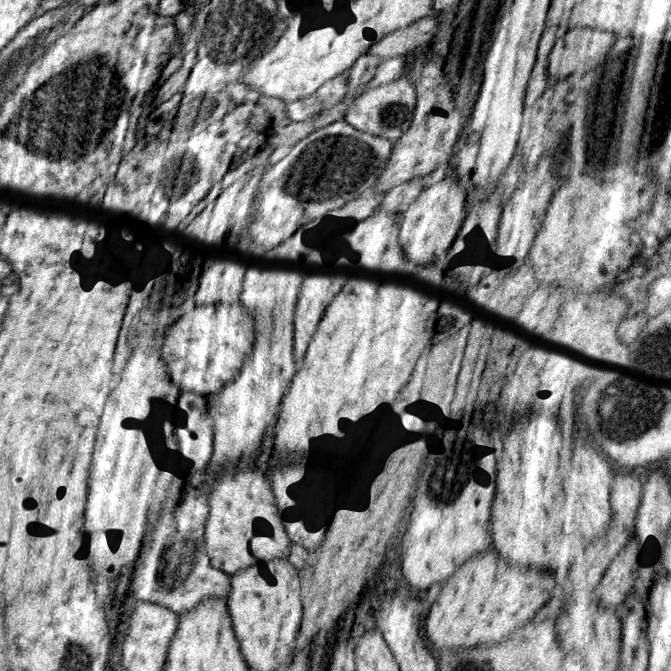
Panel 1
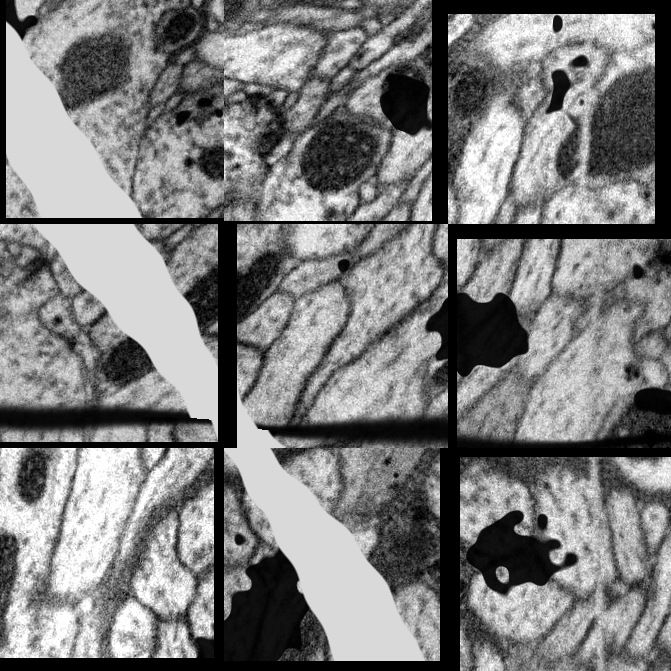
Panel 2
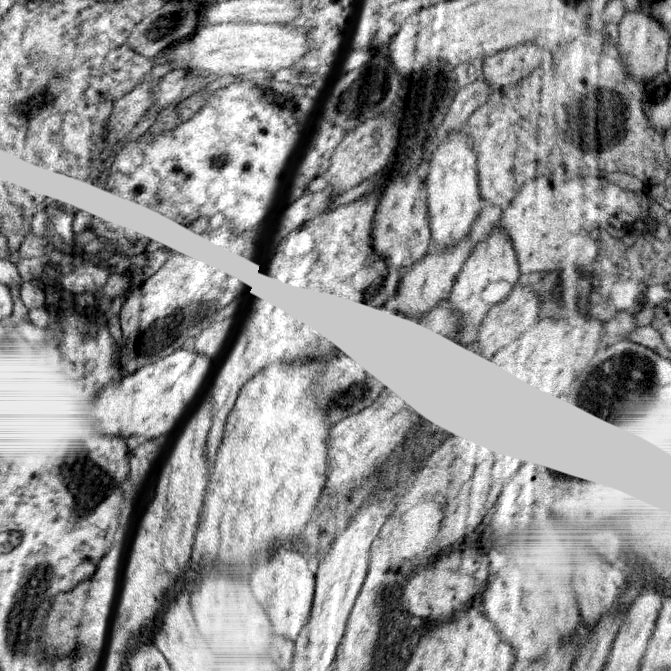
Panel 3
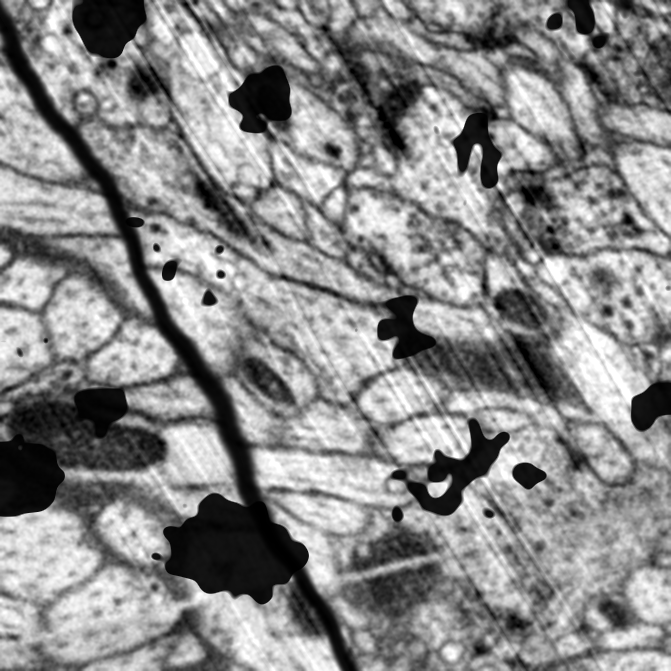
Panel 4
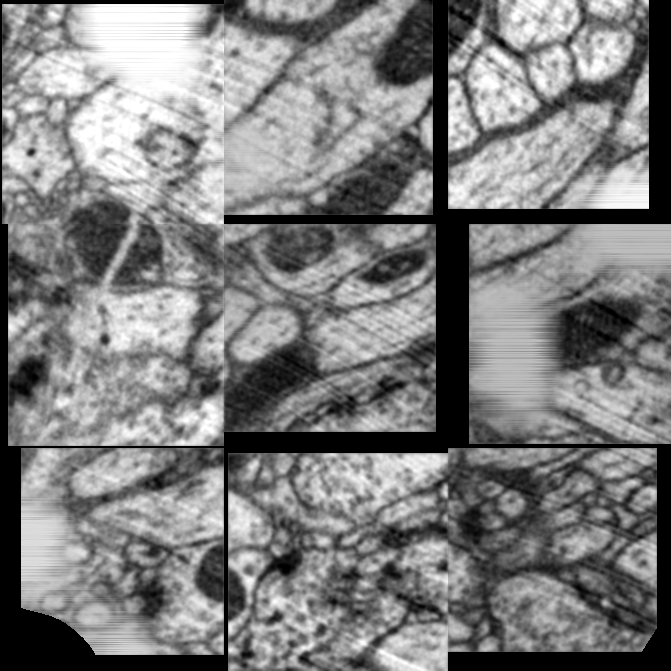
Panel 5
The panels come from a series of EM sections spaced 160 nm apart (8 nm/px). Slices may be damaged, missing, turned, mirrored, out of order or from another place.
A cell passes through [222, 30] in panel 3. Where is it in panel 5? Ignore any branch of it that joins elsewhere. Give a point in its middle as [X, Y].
[425, 652]

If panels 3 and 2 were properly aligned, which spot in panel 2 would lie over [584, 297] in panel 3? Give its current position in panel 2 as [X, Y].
[607, 335]

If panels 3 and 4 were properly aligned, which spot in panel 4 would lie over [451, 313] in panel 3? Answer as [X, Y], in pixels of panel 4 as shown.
[340, 462]

